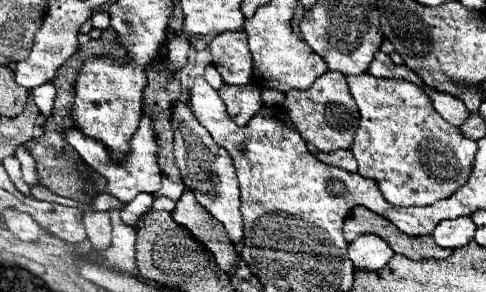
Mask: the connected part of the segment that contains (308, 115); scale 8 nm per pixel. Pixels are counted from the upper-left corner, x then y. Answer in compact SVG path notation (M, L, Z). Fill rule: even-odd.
M327 71L307 91L293 89L293 91L285 93L283 107L287 109L287 115L291 117L299 135L305 141L313 143L319 151L337 151L337 149L351 147L355 129L359 123L359 111L349 93L347 79L343 73Z

